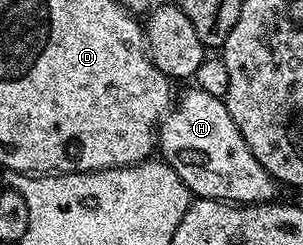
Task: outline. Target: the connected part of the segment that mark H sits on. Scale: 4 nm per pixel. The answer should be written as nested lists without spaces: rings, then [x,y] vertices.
[[[190,87],[178,101],[176,98],[175,106],[160,118],[155,141],[159,146],[159,153],[161,149],[160,156],[164,163],[175,170],[194,198],[209,197],[213,201],[225,200],[234,203],[269,203],[274,200],[274,178],[261,166],[259,159],[251,155],[251,147],[247,147],[239,127],[235,127],[235,119],[231,119],[231,111],[227,111],[222,98],[207,95],[207,91]]]

